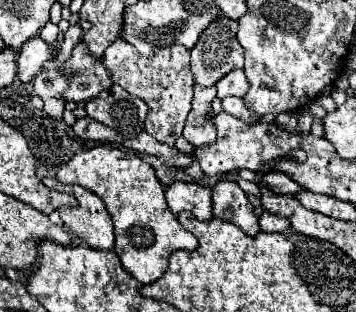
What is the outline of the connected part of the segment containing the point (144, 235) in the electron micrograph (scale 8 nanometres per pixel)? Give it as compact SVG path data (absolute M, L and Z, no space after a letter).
M99 145L77 153L67 165L59 169L61 183L75 183L99 195L115 225L115 247L123 269L139 283L153 283L165 273L169 255L177 249L197 249L197 239L185 231L175 215L169 211L163 187L149 163L139 157L113 157L109 145Z

